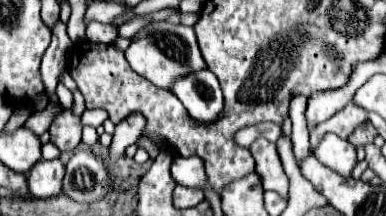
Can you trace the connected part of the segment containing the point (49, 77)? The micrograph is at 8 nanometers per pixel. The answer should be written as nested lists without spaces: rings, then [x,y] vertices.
[[[57,22],[53,30],[53,40],[49,44],[49,50],[43,54],[43,62],[41,62],[41,80],[45,84],[45,94],[49,96],[55,96],[57,80],[67,70],[67,54],[71,46],[73,42],[65,32],[65,24]]]

